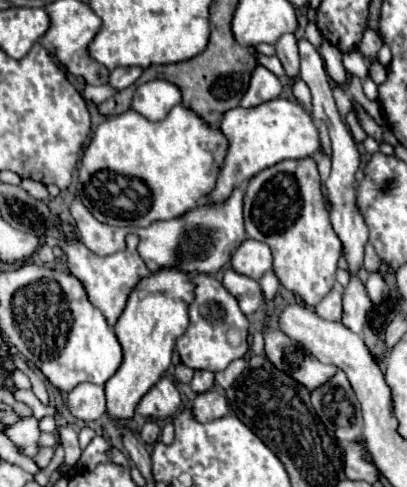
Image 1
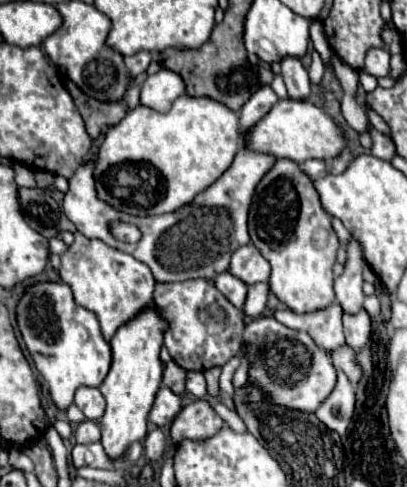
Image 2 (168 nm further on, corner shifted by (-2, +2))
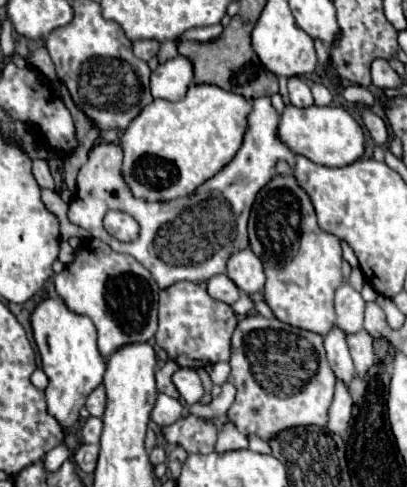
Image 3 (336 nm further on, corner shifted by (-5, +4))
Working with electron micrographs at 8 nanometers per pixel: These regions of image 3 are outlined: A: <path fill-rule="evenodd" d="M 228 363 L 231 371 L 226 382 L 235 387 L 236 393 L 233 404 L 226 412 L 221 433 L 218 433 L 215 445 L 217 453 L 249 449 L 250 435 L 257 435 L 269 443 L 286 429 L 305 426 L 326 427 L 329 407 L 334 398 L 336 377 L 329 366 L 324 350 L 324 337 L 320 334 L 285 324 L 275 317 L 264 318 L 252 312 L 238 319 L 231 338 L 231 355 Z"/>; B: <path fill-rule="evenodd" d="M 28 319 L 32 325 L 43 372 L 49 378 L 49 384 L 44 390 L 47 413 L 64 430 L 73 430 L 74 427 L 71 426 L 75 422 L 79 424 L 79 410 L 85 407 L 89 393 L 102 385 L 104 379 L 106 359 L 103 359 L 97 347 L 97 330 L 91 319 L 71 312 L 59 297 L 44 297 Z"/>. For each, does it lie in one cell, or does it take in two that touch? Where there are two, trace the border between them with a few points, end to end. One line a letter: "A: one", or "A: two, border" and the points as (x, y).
A: two, border (225, 419), (227, 418), (242, 433), (248, 436)
B: one

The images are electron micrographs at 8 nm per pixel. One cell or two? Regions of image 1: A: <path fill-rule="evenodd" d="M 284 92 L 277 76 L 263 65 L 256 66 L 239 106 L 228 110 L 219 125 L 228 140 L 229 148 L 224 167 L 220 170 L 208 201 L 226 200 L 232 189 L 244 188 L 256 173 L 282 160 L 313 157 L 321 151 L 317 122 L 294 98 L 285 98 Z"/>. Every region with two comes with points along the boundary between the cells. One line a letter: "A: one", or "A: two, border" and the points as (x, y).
A: two, border (283, 95), (253, 107), (239, 105)

